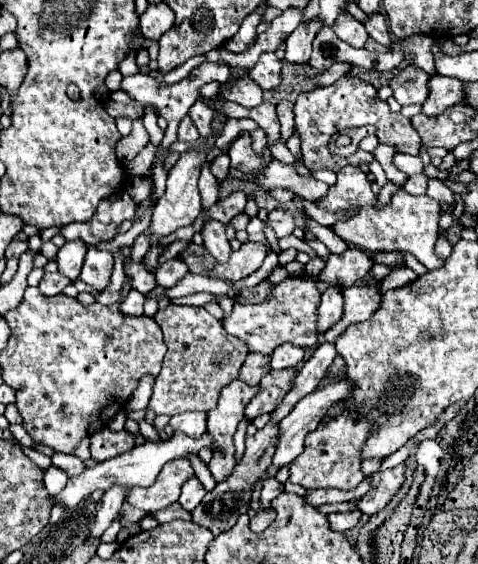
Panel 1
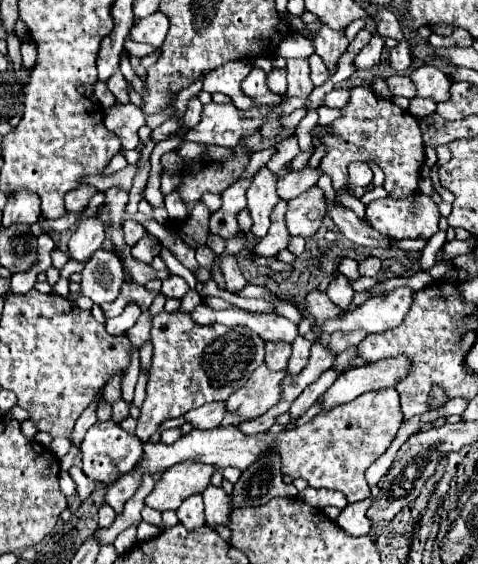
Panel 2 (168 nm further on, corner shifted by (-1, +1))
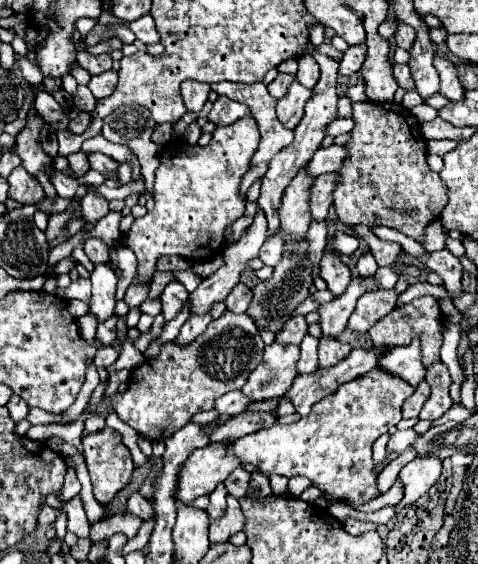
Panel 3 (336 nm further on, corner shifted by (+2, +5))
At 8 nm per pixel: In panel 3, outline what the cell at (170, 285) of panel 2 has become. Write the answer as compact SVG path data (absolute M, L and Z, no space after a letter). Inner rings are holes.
M172 281L166 285L160 301L162 301L162 317L166 321L170 321L182 311L184 303L188 301L188 291L184 289L184 285L180 281Z

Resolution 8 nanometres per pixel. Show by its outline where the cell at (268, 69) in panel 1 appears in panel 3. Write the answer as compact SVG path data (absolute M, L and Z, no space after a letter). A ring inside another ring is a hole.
M278 75L270 85L268 85L268 91L274 99L282 99L290 87L290 83L294 81L292 75Z

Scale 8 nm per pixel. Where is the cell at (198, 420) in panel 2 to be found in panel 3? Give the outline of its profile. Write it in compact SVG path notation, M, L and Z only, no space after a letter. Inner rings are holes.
M228 391L226 395L222 395L220 399L216 399L216 409L224 415L238 415L242 411L248 409L248 405L252 405L252 399L248 399L242 391Z

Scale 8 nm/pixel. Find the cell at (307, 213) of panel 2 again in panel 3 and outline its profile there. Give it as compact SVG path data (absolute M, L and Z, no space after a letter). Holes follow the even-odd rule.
M326 173L326 175L316 177L314 187L310 191L312 219L324 219L328 215L328 209L332 203L332 191L336 189L338 181L340 181L338 173Z

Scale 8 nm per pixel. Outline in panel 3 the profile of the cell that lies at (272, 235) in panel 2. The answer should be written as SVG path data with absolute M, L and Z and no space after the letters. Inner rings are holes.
M300 169L298 175L292 179L292 183L286 187L282 205L280 205L280 231L278 235L290 235L290 237L302 237L312 217L308 215L308 187L312 187L312 175L308 171Z

